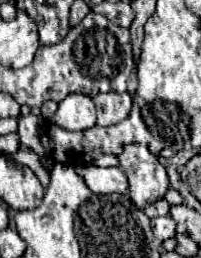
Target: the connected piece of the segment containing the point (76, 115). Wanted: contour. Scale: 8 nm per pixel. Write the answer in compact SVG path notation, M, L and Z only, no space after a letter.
M72 93L60 101L50 121L68 131L86 131L96 125L96 107L88 95Z

